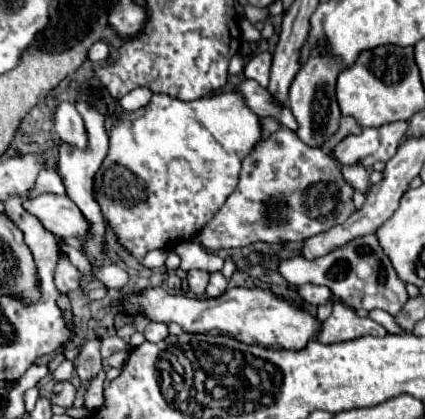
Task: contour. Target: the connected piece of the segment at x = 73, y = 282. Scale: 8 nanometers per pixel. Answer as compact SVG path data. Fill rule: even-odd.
M62 256L56 268L56 276L54 276L54 284L62 294L68 294L70 290L79 287L80 273L68 262L68 256Z

